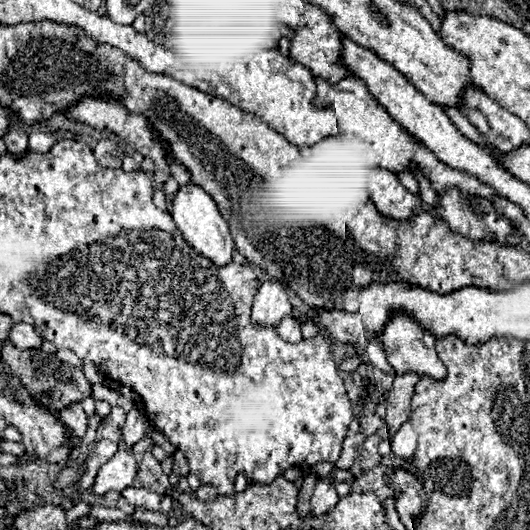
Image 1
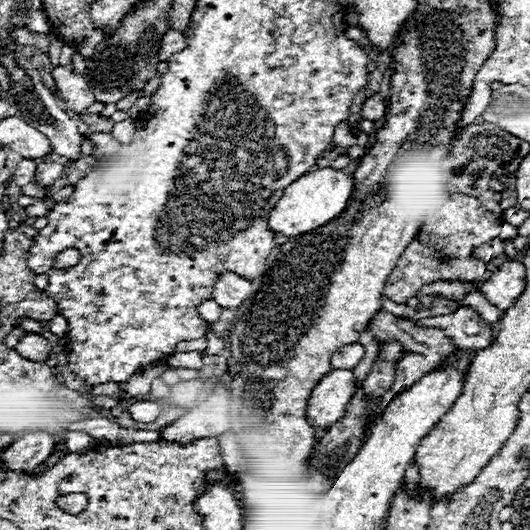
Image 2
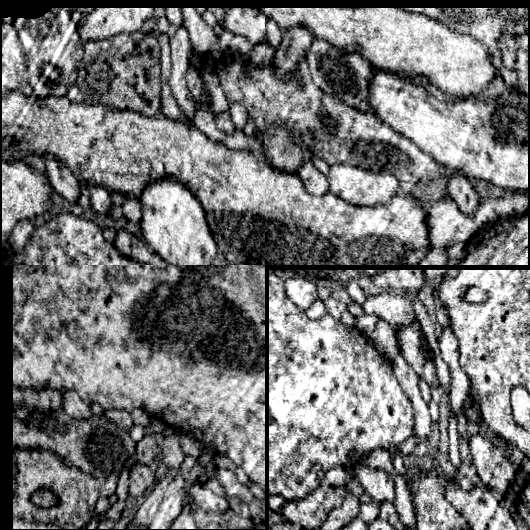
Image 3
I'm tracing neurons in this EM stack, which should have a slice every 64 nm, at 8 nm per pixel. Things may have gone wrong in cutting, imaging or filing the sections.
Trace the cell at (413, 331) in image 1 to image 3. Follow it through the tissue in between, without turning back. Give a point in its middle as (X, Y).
(408, 278)

